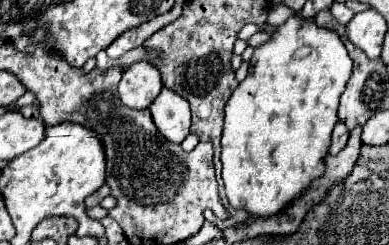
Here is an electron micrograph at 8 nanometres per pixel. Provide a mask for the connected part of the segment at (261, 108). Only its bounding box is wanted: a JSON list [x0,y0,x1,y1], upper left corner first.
[221,16,353,218]

